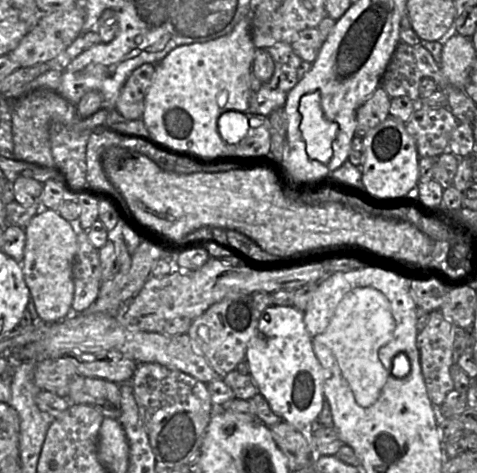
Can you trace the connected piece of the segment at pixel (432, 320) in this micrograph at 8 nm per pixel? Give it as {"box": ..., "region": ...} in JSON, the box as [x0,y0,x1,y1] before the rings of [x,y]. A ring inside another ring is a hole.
{"box":[416,309,454,407],"region":[[[437,309],[429,313],[426,326],[416,337],[422,375],[429,399],[435,407],[440,407],[448,392],[454,389],[450,376],[453,328],[452,322]]]}

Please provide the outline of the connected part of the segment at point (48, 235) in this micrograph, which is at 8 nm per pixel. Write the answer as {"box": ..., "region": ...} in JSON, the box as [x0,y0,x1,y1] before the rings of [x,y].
{"box":[21,209,77,322],"region":[[[51,209],[41,210],[24,231],[26,245],[21,264],[38,316],[45,322],[61,321],[70,315],[74,297],[73,264],[77,253],[77,234],[71,222]]]}

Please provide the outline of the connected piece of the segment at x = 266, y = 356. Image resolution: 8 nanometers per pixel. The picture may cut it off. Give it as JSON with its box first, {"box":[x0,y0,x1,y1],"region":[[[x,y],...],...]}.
{"box":[245,305,325,431],"region":[[[270,305],[261,312],[255,333],[248,342],[245,360],[258,392],[282,421],[301,431],[318,418],[324,401],[325,372],[314,353],[303,311],[293,306]]]}

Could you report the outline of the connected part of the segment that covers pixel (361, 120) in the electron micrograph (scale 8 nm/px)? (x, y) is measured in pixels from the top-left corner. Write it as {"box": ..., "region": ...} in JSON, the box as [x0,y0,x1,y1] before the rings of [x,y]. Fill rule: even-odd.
{"box":[355,87,391,138],"region":[[[378,87],[356,112],[355,136],[364,138],[368,132],[389,116],[391,98]]]}

